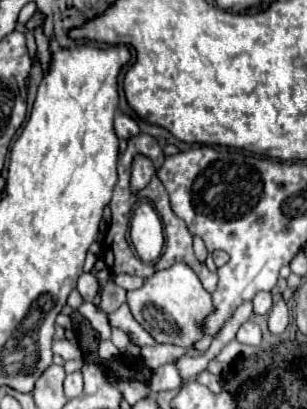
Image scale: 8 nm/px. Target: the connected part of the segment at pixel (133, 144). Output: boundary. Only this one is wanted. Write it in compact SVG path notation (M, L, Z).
M138 134L138 136L130 138L124 154L144 154L144 156L152 158L156 168L160 168L164 162L164 152L162 152L160 144L156 142L156 138L152 138L150 134Z

